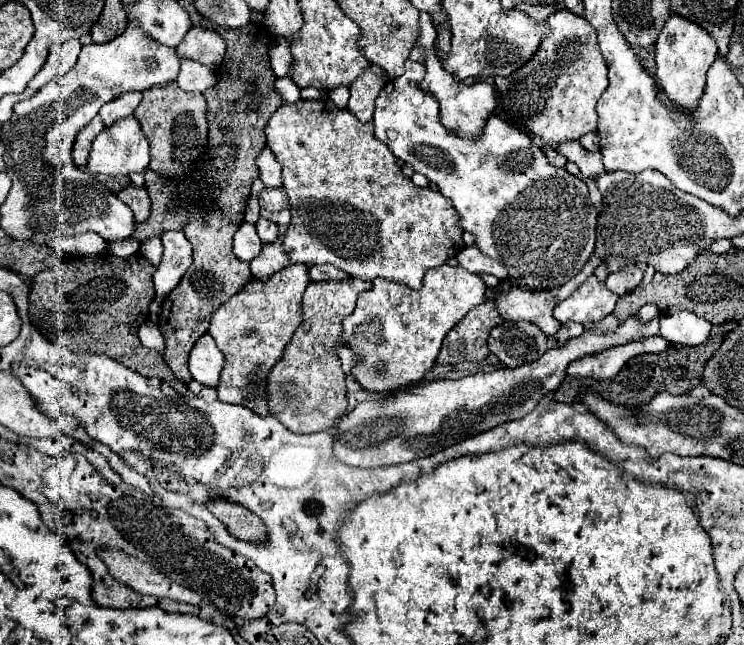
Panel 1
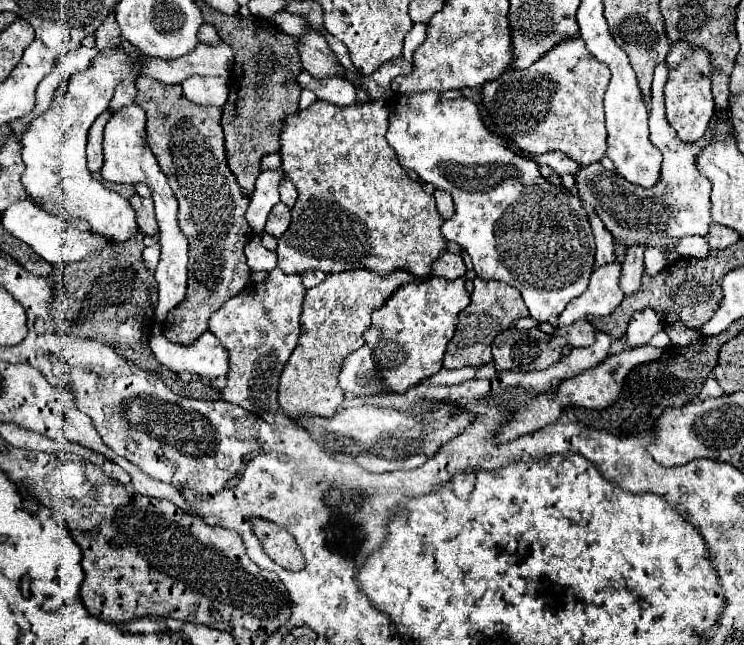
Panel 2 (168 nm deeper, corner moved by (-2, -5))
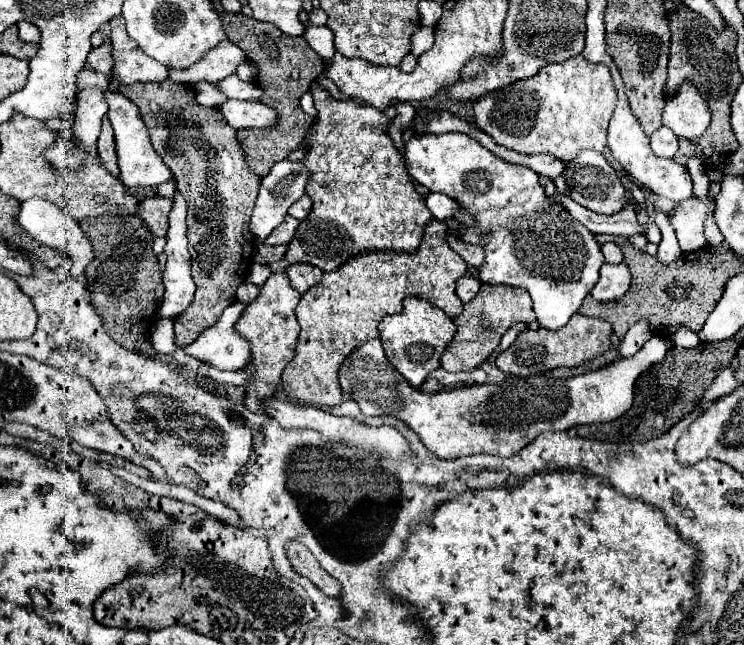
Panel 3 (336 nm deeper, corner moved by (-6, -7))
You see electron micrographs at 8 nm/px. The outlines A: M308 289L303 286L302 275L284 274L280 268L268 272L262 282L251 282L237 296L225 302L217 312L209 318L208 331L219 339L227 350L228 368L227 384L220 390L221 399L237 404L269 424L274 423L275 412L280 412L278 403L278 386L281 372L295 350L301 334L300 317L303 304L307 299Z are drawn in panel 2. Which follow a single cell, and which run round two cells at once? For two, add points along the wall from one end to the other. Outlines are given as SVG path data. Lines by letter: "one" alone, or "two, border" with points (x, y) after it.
A: one

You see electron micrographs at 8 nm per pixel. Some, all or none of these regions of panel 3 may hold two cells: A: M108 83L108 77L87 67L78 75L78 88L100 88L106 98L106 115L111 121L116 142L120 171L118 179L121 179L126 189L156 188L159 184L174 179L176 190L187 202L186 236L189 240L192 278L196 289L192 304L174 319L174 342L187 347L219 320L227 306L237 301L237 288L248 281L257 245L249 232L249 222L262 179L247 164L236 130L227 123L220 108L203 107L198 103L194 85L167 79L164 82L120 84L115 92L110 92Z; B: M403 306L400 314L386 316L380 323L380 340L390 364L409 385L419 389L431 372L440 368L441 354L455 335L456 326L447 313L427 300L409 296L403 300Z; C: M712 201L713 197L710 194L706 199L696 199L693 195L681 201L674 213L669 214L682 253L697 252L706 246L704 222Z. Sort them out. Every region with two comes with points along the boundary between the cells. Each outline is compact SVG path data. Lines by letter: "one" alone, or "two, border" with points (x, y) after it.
A: two, border (116, 90), (126, 97), (138, 110), (152, 147), (160, 155), (174, 178)
B: one
C: one

